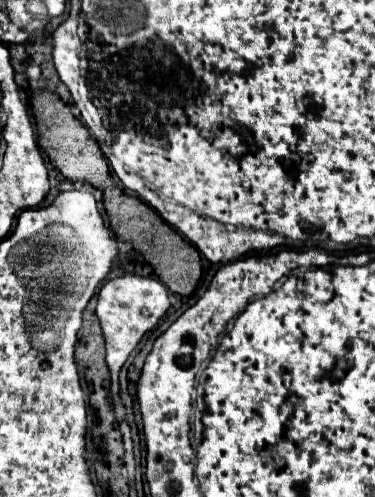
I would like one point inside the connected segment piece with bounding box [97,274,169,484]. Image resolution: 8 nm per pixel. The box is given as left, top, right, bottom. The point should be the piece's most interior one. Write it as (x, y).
(128, 306)

